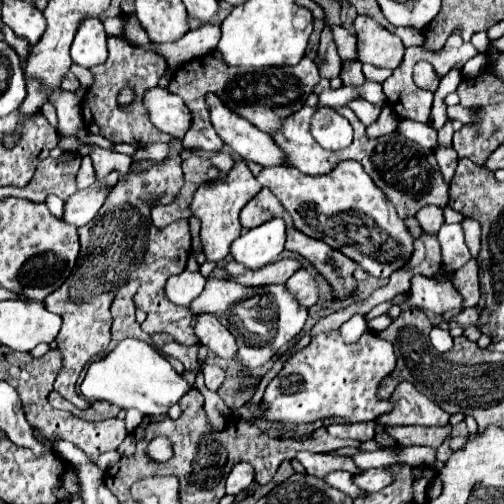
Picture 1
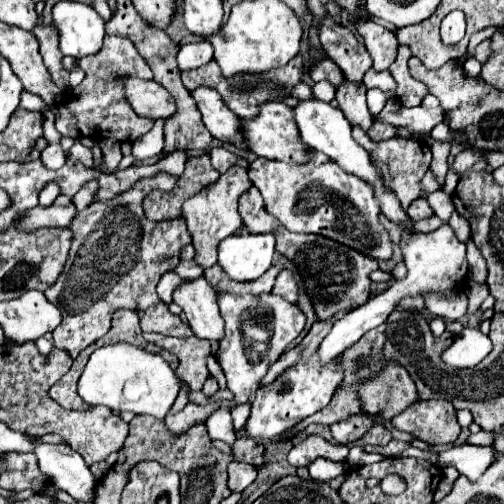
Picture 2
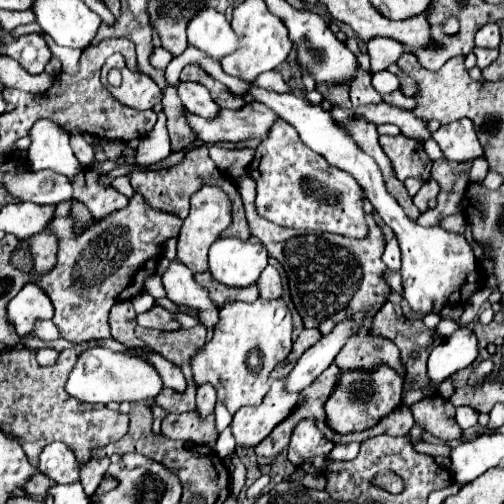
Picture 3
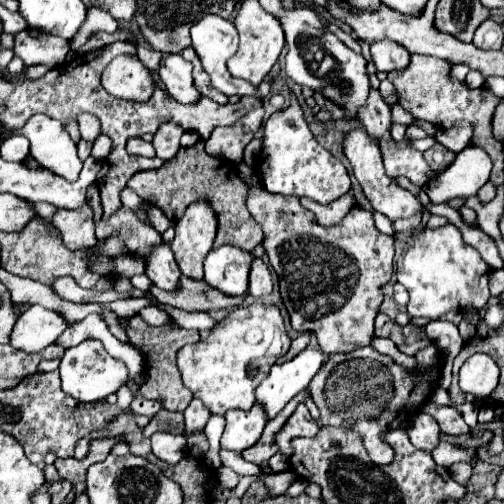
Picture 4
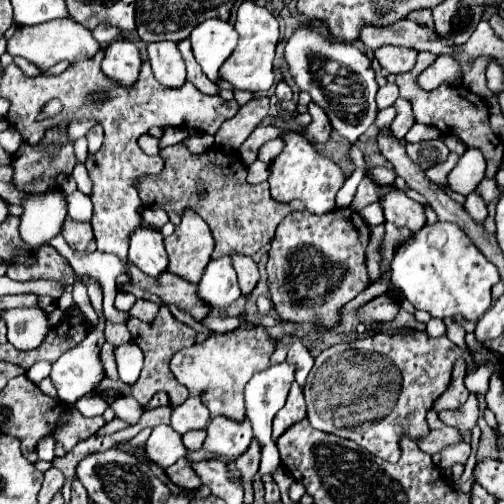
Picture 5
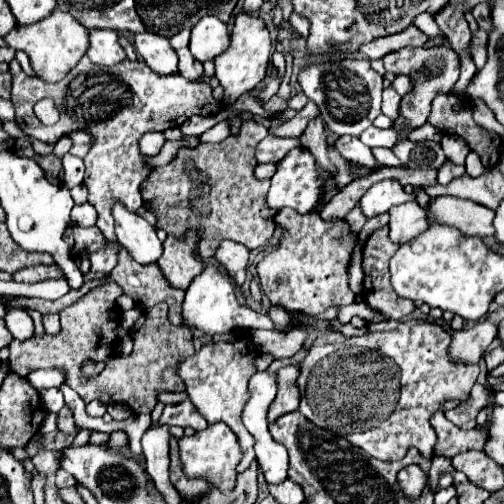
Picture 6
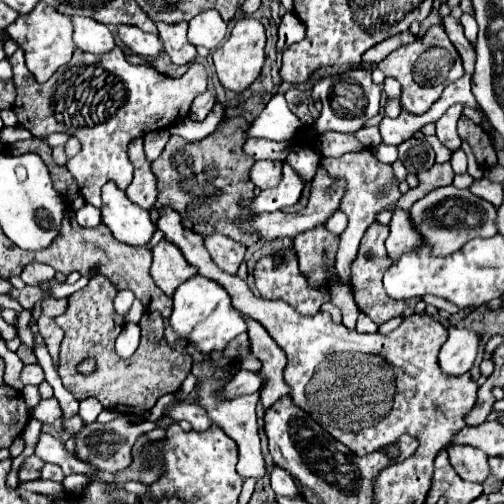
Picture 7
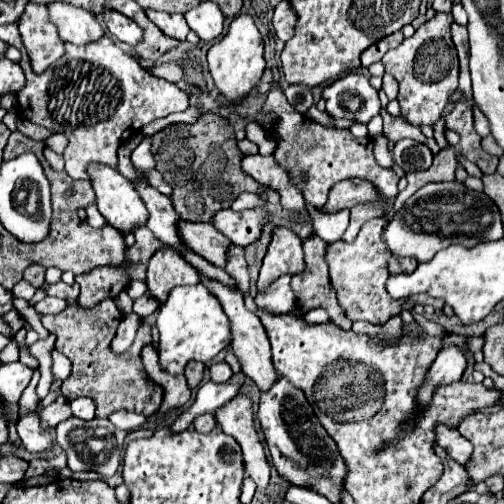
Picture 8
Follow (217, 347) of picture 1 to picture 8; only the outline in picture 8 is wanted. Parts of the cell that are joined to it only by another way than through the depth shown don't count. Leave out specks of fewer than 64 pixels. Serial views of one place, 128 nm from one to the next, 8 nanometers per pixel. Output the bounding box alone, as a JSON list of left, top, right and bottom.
[88,164,148,232]

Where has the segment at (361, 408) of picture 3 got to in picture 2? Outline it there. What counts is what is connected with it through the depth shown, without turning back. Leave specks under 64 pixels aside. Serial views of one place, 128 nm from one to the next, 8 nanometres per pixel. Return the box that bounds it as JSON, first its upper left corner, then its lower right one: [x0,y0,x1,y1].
[330,414,374,444]

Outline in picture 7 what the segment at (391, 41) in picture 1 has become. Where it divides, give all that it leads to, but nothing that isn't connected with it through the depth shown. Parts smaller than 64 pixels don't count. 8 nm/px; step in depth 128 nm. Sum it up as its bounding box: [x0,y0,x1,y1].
[378,26,464,114]

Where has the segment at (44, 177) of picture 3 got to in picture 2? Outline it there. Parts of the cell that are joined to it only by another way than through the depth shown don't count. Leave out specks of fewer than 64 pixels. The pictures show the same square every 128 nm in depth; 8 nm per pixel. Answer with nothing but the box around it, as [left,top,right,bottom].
[38,182,60,206]

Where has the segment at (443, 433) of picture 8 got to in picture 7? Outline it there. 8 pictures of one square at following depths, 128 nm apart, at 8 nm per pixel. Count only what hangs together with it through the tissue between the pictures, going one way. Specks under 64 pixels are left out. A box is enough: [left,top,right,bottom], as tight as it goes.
[446,444,488,482]

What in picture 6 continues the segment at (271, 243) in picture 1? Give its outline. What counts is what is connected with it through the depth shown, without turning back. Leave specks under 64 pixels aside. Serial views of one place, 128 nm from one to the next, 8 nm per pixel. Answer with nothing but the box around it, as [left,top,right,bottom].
[182,266,274,338]

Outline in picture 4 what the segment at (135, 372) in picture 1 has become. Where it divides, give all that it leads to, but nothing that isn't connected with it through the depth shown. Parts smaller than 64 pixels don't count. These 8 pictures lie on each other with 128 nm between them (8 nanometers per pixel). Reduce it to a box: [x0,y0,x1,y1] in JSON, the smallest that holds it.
[60,340,128,402]

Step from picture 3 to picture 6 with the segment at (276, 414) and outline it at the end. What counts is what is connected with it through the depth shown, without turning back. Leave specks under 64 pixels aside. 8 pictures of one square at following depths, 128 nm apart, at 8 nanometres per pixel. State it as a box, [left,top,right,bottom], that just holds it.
[178,422,242,492]

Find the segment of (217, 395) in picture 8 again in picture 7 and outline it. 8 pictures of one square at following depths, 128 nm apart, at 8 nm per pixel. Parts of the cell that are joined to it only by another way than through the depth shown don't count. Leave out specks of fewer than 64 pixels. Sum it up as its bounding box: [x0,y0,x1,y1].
[216,370,260,400]

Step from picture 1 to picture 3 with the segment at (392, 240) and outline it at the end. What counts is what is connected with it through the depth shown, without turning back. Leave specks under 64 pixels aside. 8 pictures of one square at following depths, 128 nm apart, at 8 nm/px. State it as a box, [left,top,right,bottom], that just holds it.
[248,118,368,238]

